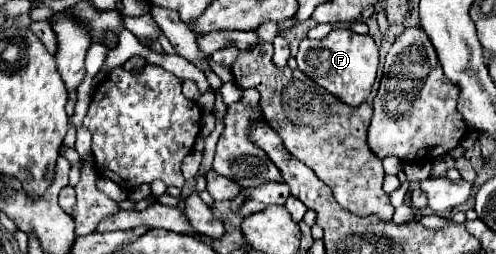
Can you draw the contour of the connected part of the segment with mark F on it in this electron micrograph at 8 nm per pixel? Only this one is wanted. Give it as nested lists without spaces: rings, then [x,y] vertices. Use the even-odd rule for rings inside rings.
[[[346,28],[332,30],[326,38],[322,40],[312,40],[306,38],[300,42],[300,50],[296,54],[298,68],[318,82],[318,86],[326,88],[330,94],[340,98],[342,102],[350,106],[362,104],[376,80],[376,68],[378,68],[378,46],[374,44],[370,34],[356,34]]]

